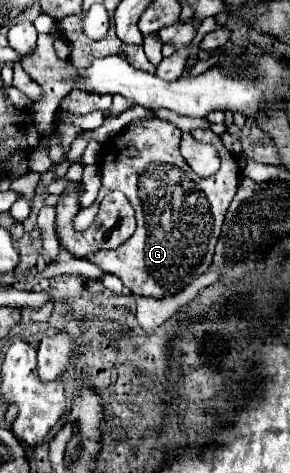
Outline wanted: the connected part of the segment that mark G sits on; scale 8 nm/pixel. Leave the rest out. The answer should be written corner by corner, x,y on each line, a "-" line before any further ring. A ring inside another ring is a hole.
163,119
129,123
121,133
121,139
127,145
115,151
115,159
107,163
101,155
99,169
103,171
103,181
97,201
101,201
109,191
125,193
135,209
137,231
115,250
93,253
89,261
97,263
103,271
117,275
133,295
155,299
175,295
201,277
213,257
213,247
217,243
225,211
237,191
241,173
233,153
211,129
197,129
193,137
219,151
221,169
215,175
199,177
193,173
179,151
181,131

